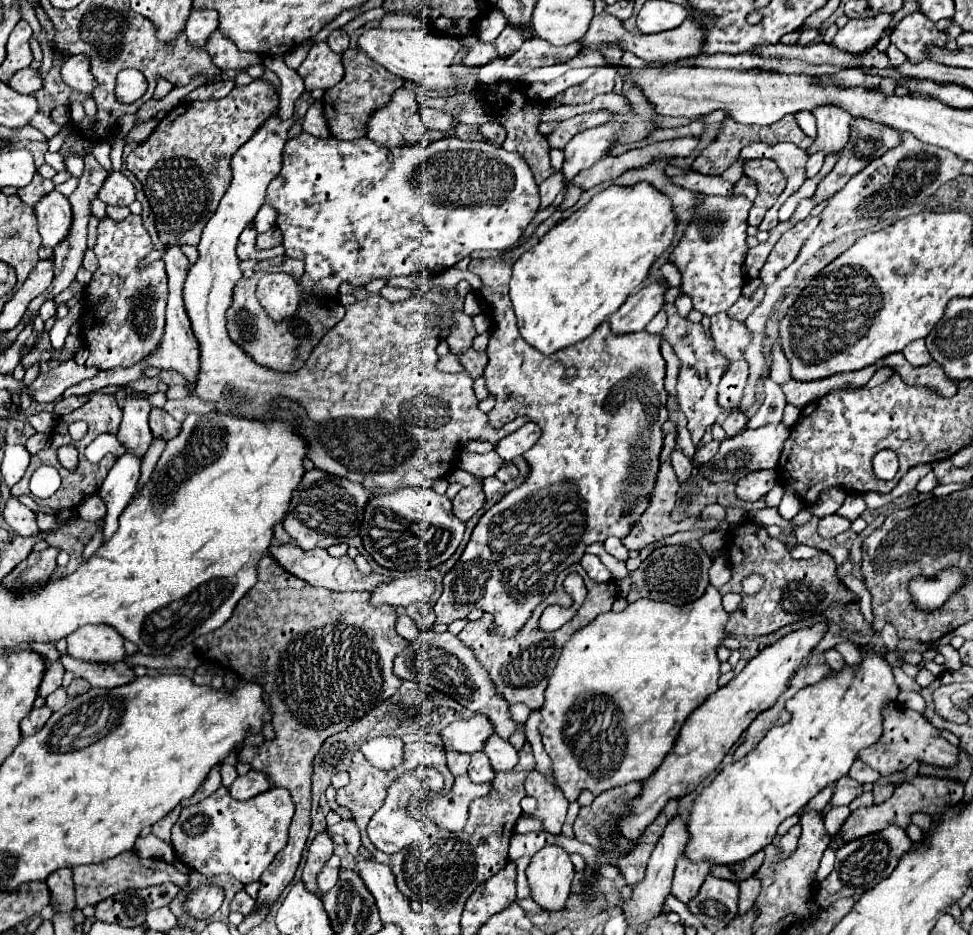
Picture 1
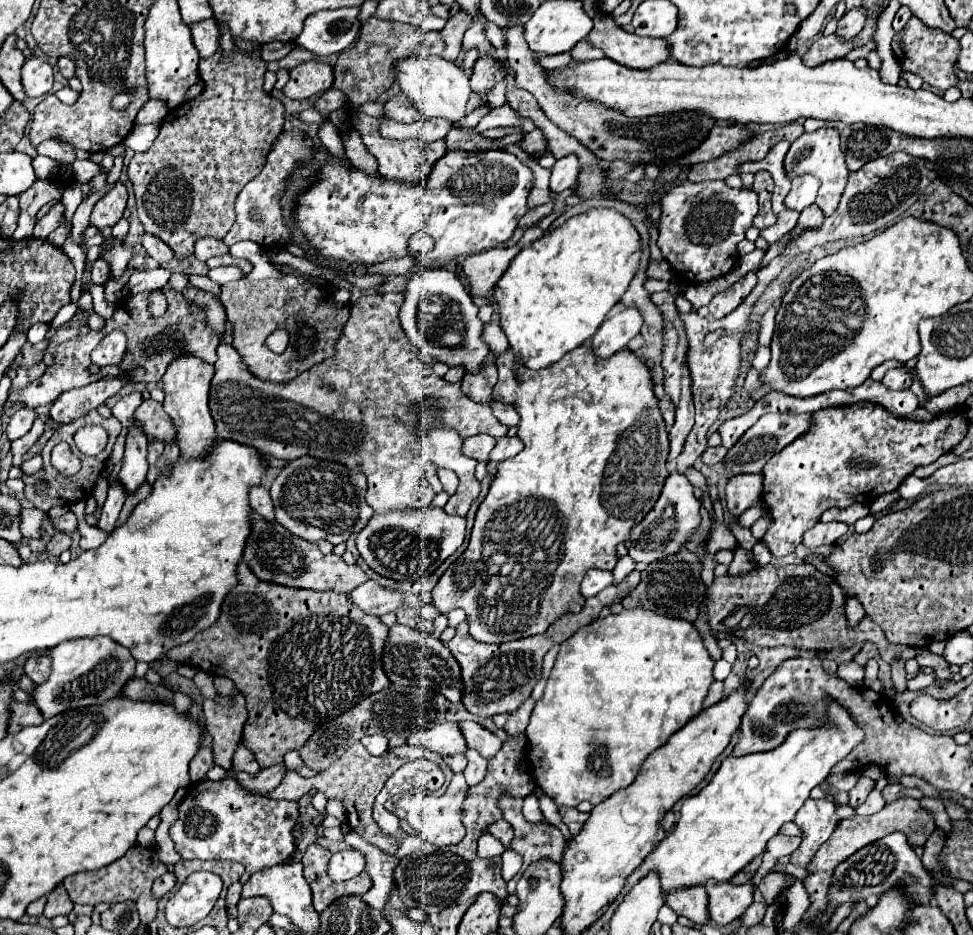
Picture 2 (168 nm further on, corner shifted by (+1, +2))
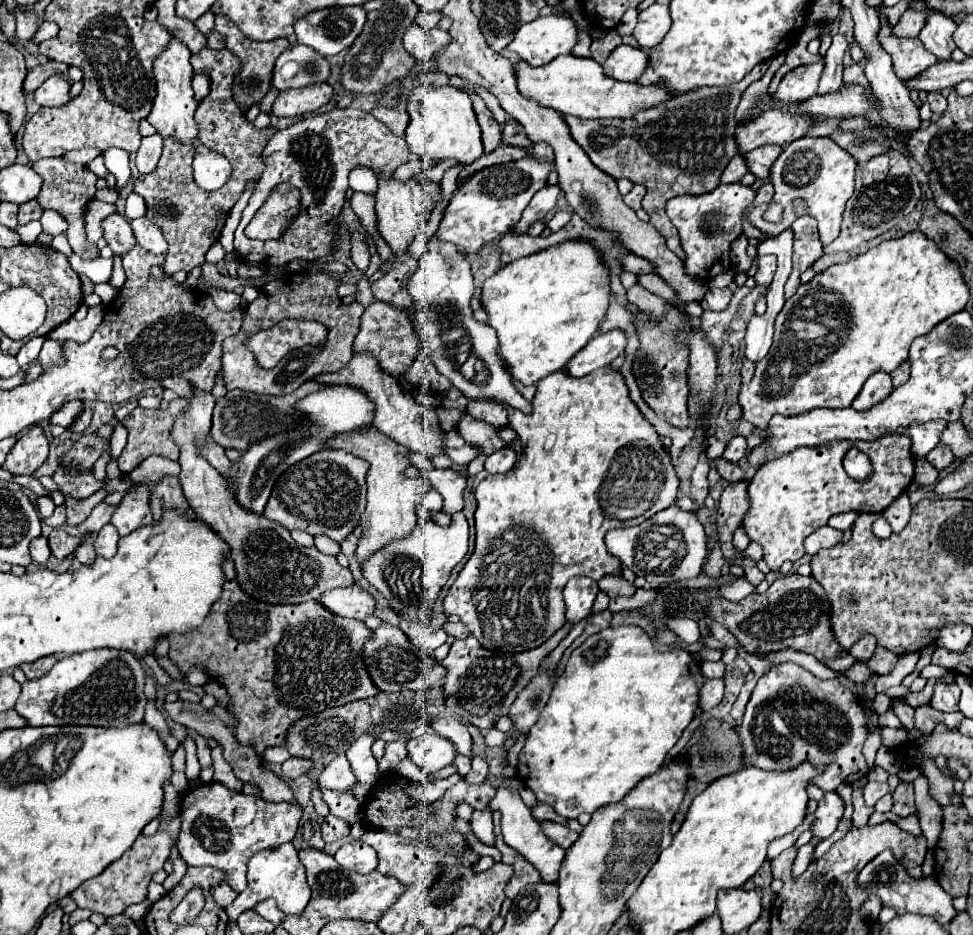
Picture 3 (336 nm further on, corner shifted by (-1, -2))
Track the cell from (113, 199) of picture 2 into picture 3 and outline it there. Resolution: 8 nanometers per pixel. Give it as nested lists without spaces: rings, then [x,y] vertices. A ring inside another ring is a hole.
[[[114,213],[108,219],[104,219],[102,227],[104,227],[104,239],[108,241],[114,255],[122,257],[122,255],[126,255],[126,251],[130,251],[136,245],[130,221],[126,217]]]

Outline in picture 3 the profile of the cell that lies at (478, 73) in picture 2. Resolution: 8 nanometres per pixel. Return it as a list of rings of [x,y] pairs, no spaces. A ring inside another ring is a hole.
[[[470,95],[474,103],[474,113],[478,117],[478,125],[482,129],[482,143],[484,143],[484,153],[492,153],[496,147],[502,143],[502,127],[494,121],[490,111],[486,111],[486,105],[478,95]]]

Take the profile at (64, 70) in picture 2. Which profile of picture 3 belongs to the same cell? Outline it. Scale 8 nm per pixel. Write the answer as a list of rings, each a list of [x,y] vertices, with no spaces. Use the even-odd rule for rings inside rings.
[[[48,61],[44,65],[36,65],[34,69],[28,71],[26,79],[24,79],[24,93],[32,93],[36,91],[36,87],[50,75],[54,73],[65,74],[68,72],[68,65],[60,61]]]

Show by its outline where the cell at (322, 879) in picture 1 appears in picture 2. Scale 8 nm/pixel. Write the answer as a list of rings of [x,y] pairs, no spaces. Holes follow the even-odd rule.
[[[346,849],[340,853],[334,853],[328,863],[328,877],[336,881],[346,881],[364,871],[364,857],[358,851]]]

